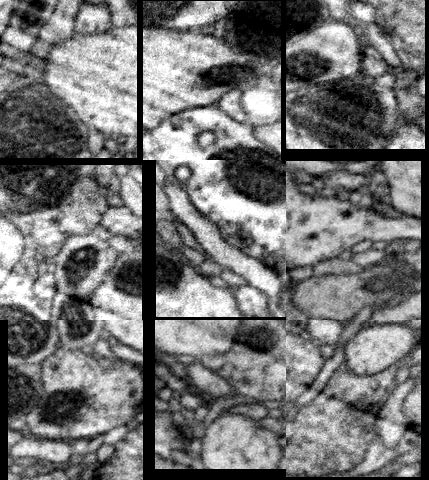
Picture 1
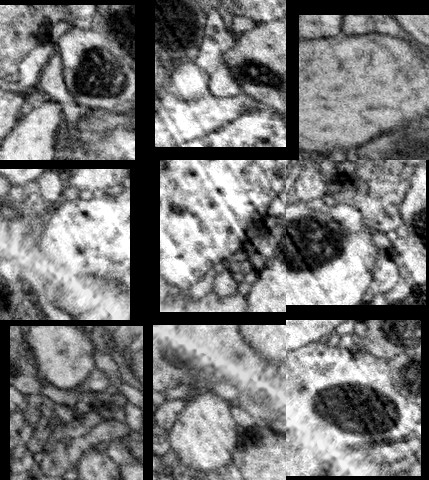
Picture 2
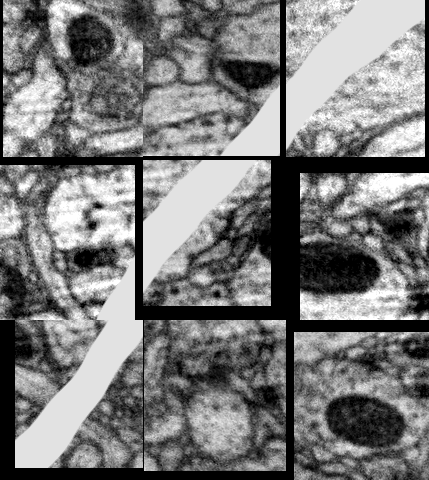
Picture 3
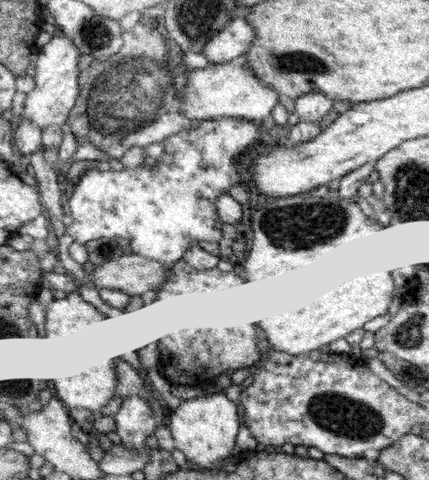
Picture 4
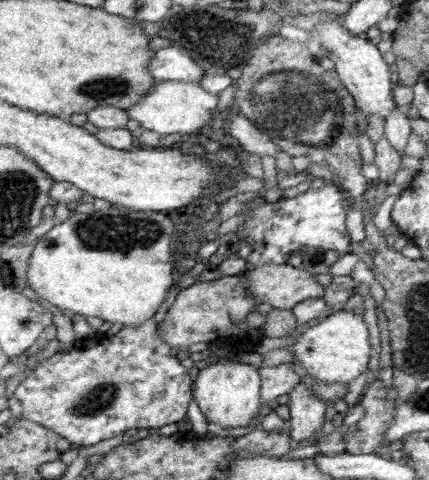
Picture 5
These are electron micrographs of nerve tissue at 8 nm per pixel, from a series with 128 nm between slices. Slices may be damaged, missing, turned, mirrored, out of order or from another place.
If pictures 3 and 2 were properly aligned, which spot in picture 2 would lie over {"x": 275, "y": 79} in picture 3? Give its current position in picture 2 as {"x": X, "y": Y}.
{"x": 316, "y": 115}

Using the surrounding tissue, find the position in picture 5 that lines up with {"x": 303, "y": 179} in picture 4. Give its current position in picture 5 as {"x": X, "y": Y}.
{"x": 123, "y": 191}

